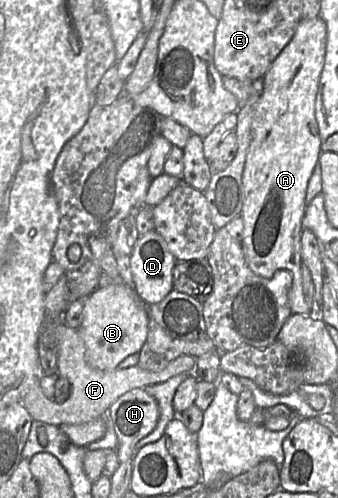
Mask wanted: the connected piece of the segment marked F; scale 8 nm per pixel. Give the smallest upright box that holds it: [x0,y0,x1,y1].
[22,322,196,426]

